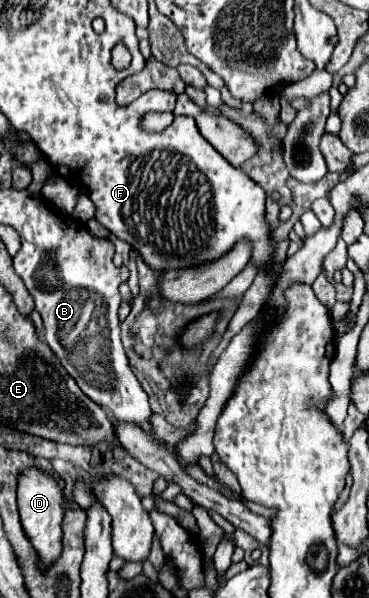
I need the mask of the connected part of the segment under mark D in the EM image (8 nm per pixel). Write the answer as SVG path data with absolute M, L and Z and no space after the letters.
M30 466L26 470L20 472L18 476L18 486L16 486L16 494L18 494L18 514L20 514L20 524L24 528L26 538L30 540L32 548L38 554L38 566L40 570L50 568L62 554L62 518L64 512L68 508L72 508L72 504L62 496L62 490L58 486L58 482L52 478L52 474Z

